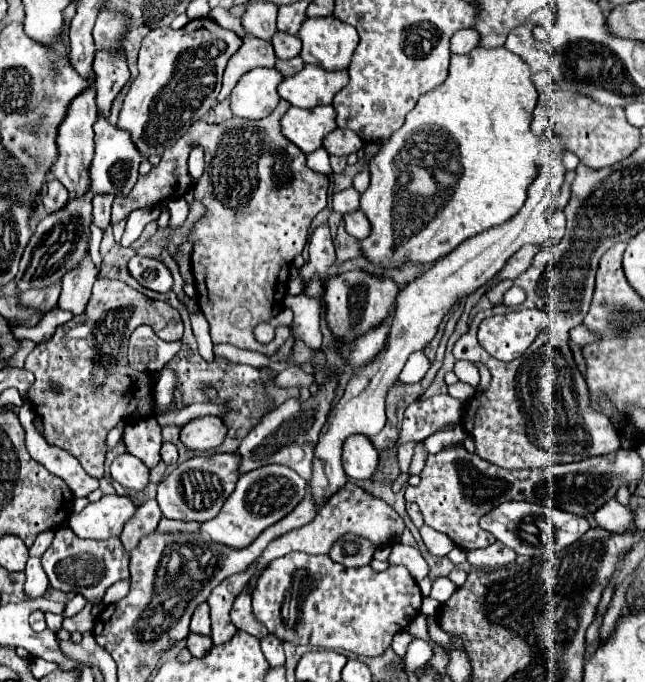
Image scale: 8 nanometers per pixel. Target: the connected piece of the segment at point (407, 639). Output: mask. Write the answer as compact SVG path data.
M401 631L401 633L397 633L395 635L395 639L393 639L393 651L399 655L399 657L405 657L405 653L407 653L407 647L409 647L409 643L413 641L413 637L411 637L411 633L407 633L407 631Z

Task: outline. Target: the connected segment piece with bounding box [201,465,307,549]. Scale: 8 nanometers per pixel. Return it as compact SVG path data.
M267 465L255 471L249 471L239 477L235 491L227 497L223 509L217 517L201 525L201 533L207 533L211 541L241 549L255 541L259 533L263 533L273 523L281 521L287 513L291 513L307 493L307 481L299 477L293 469L283 465Z

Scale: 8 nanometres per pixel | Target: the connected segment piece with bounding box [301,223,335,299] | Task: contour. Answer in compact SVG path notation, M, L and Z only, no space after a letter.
M329 223L315 227L311 241L309 241L309 261L301 269L301 275L307 281L305 293L311 297L321 299L323 297L323 281L329 271L329 267L335 261L335 249L333 249L333 239L329 233Z

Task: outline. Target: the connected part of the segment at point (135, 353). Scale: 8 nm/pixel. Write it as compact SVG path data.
M137 327L131 335L131 345L129 345L129 365L135 371L161 371L165 363L169 363L169 359L179 351L181 343L167 343L161 341L151 327Z

